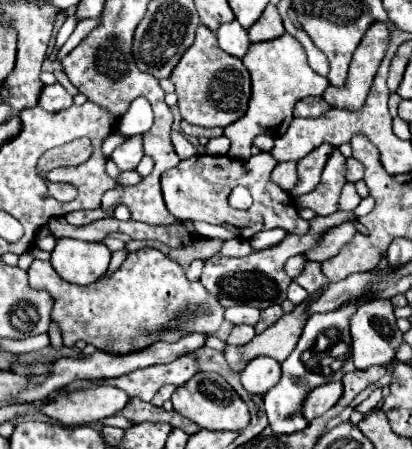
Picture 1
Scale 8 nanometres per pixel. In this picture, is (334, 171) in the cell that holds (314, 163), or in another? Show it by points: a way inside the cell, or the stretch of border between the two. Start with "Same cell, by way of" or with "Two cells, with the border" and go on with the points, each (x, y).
Two cells, with the border (294, 198), (298, 195), (310, 193), (320, 184), (321, 174), (334, 147)

